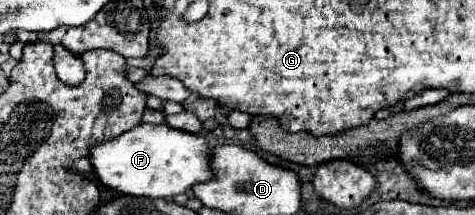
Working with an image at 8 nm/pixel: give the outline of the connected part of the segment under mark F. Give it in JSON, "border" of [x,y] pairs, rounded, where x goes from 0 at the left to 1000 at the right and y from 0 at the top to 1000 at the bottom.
{"border":[[[297,572],[284,600],[196,684],[187,740],[217,860],[284,916],[356,926],[453,823],[444,786],[440,656],[427,628],[377,609],[356,581]]]}

